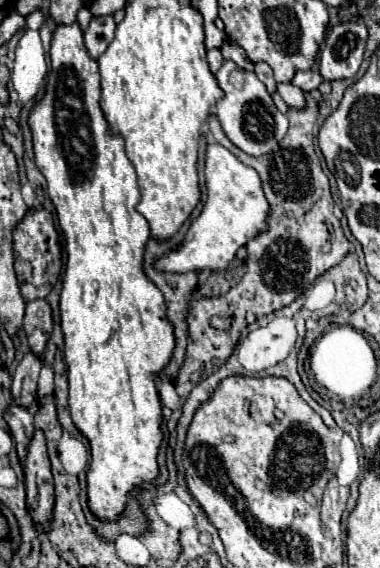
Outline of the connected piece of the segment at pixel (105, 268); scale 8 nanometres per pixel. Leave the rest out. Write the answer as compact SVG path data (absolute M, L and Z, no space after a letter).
M78 23L58 25L52 37L52 71L48 73L46 97L30 113L30 129L36 165L48 181L48 195L56 207L64 235L66 265L60 293L60 321L64 333L64 361L68 365L68 407L74 425L90 443L90 465L86 471L88 507L102 523L122 517L128 495L142 483L160 475L158 453L164 441L162 403L156 379L166 369L176 349L174 327L168 321L162 291L144 273L144 249L150 239L148 221L136 211L140 189L134 165L124 153L124 139L108 131L100 111L98 65L86 53Z

